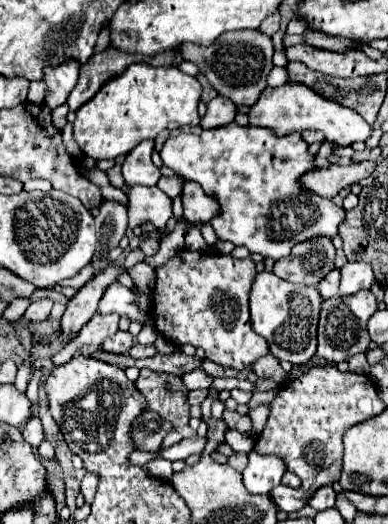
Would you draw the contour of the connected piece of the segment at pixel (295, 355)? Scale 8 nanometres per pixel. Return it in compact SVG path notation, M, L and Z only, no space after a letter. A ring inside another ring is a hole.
M262 271L256 275L250 291L250 317L258 335L268 341L270 353L278 361L290 361L292 365L304 365L316 353L316 325L322 309L322 295L312 285L294 285Z

